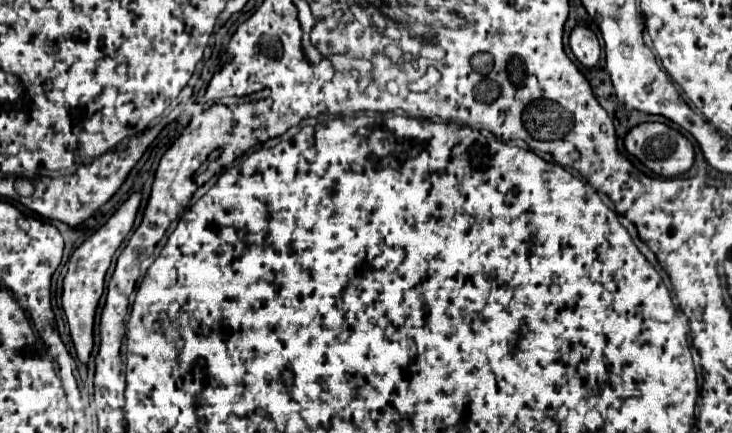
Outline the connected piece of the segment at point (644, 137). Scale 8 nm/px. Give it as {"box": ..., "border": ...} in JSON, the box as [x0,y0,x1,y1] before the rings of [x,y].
{"box":[624,123,694,177],"border":[[[642,123],[634,127],[624,137],[624,147],[630,155],[634,155],[642,165],[646,165],[650,171],[662,177],[678,177],[686,173],[694,163],[694,147],[692,143],[676,129],[664,125],[664,123]]]}

